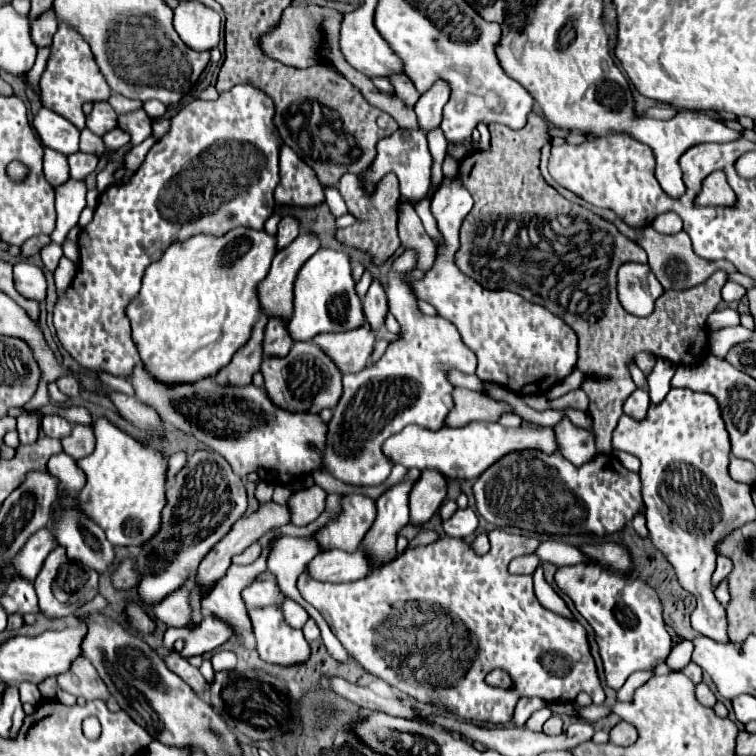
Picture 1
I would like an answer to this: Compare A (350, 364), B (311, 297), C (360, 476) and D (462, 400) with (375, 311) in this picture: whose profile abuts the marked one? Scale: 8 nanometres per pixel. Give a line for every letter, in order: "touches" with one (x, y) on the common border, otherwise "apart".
A: touches (370, 325)
B: touches (363, 310)
C: touches (387, 297)
D: apart

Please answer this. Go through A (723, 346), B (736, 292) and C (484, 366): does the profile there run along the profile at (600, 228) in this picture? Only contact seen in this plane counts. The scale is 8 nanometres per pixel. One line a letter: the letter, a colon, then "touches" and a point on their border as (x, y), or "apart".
A: touches (708, 342)
B: touches (721, 292)
C: touches (506, 289)

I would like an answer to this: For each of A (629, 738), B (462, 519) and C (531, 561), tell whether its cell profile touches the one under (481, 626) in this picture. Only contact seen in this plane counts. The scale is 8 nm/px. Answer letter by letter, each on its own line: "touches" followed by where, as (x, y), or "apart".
A: apart
B: touches (453, 536)
C: touches (515, 558)

